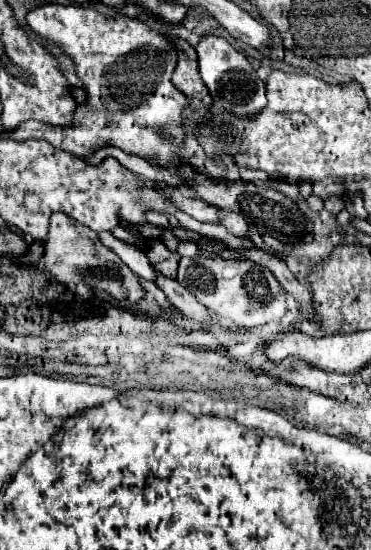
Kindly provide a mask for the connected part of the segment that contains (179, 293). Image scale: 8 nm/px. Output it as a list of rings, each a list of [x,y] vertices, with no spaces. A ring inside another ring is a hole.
[[[156,272],[156,280],[154,282],[166,294],[166,298],[170,300],[170,304],[176,306],[188,318],[192,318],[192,320],[196,320],[200,324],[206,324],[212,318],[210,312],[196,300],[196,296],[192,296],[178,280],[166,278],[164,274]]]

